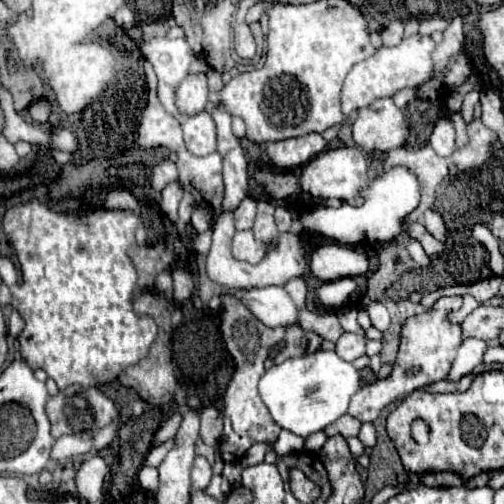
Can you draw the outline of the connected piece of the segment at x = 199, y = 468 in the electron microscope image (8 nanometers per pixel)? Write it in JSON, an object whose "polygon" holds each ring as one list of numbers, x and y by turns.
{"polygon":[[204,457,194,459,192,467,192,489,206,489,212,479,212,467]]}

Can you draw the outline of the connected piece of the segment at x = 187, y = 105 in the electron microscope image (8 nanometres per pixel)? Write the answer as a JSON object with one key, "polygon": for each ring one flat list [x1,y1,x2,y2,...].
{"polygon":[[196,75,196,77,186,77,182,85,178,85,176,93,176,105,182,115,194,115,206,111,206,101,208,101,208,85,206,85,206,75]]}

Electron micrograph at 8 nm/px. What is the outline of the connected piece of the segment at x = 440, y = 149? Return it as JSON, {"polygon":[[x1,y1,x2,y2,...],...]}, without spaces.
{"polygon":[[440,119,430,135,430,145,438,155,450,155,456,149,456,129,450,119]]}

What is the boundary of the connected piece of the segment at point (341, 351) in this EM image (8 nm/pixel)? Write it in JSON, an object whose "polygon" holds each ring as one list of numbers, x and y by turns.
{"polygon":[[344,333,344,335,336,341,336,353,338,353,344,361,354,361,356,357,364,355,364,351,366,351,366,339,364,339,364,335]]}

